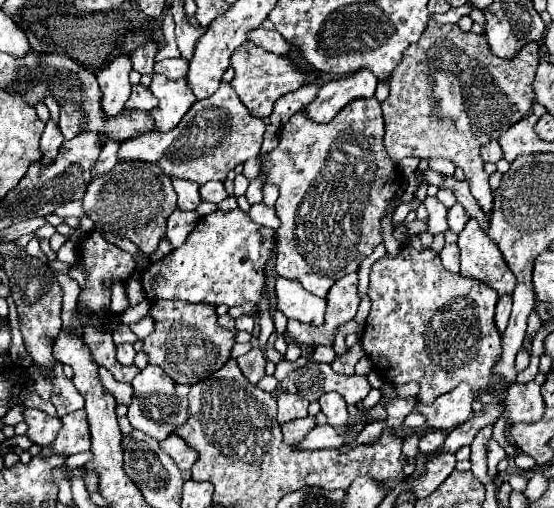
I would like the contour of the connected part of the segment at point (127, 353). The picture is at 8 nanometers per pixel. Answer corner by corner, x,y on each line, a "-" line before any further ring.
125,343
125,345
119,345
119,347
117,347
117,361
119,361
121,365
131,365
131,363
133,363
133,357
135,357
133,345

